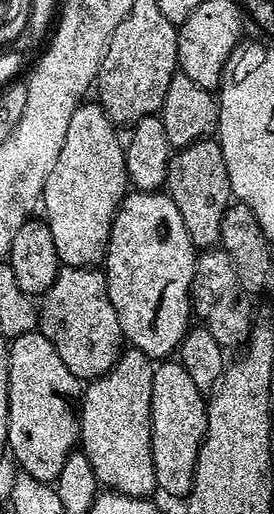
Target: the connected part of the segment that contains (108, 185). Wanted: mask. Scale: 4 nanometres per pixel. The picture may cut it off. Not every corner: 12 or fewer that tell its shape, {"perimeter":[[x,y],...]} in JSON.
{"perimeter":[[82,103],[45,180],[62,266],[105,260],[129,176],[100,104]]}

